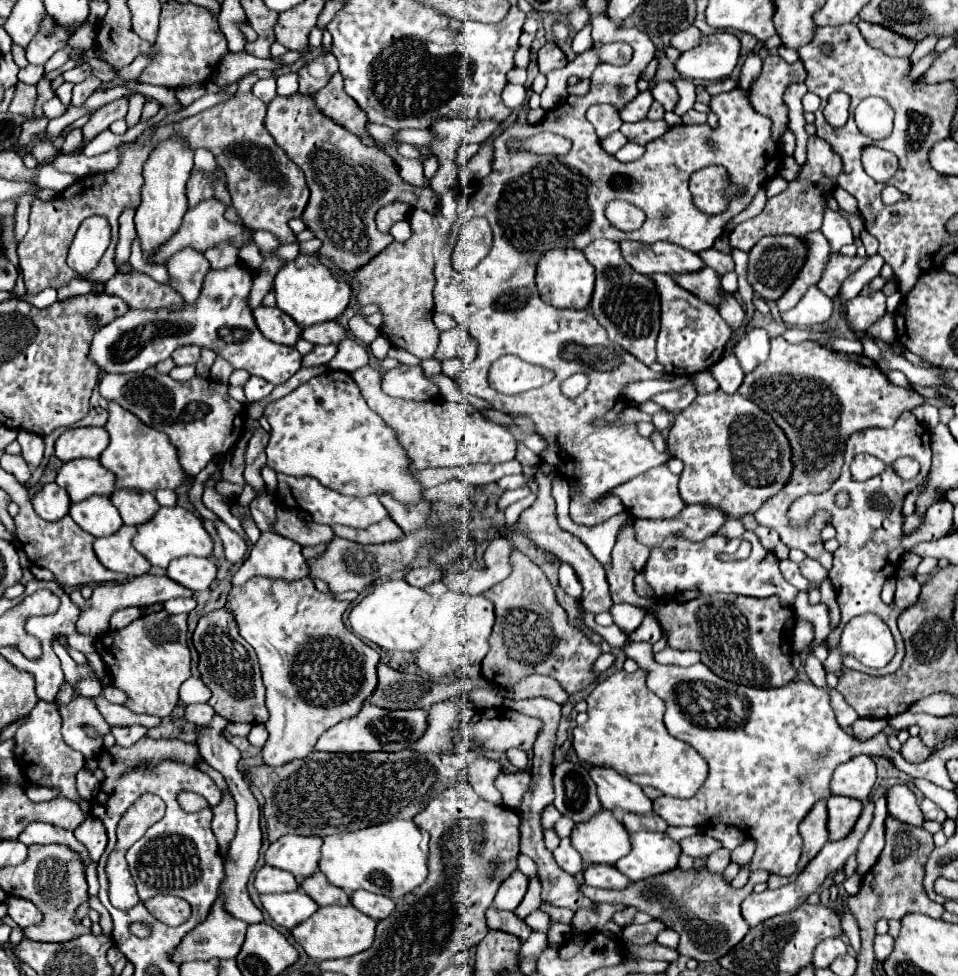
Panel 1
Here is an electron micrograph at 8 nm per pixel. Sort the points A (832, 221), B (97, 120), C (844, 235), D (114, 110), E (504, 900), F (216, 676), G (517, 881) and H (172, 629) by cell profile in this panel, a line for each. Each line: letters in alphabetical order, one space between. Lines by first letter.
A C
B D
E G
F
H

